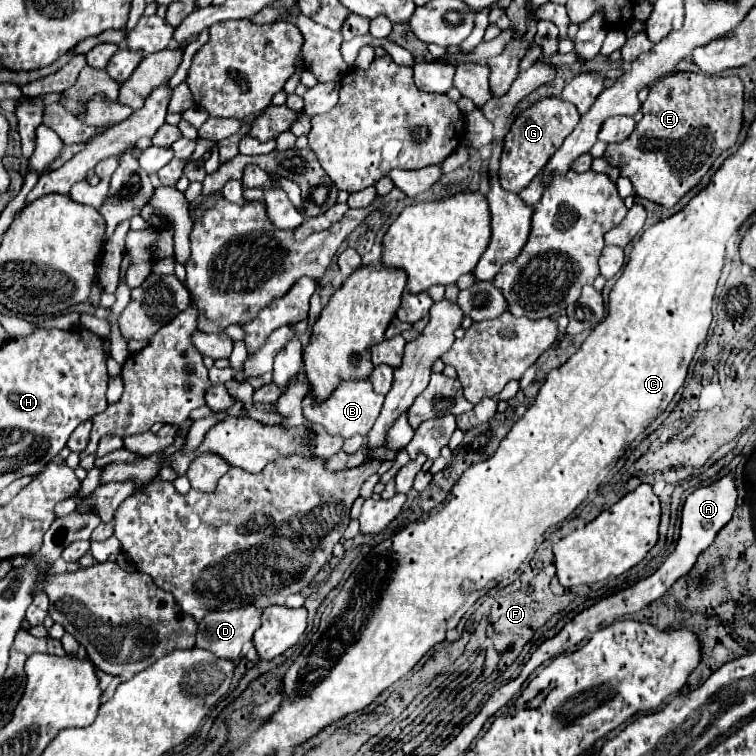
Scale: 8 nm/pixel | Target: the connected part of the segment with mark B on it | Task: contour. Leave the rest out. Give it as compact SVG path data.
M344 381L336 393L332 393L330 399L326 399L322 405L308 405L304 407L304 417L314 423L322 425L330 435L340 435L342 439L348 439L352 435L368 435L374 421L380 415L384 397L374 393L370 381Z

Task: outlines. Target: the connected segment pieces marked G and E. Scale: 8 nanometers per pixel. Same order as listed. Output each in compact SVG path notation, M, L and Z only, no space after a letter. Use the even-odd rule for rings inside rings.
M544 97L532 107L522 111L512 123L510 133L504 137L504 151L500 159L500 185L510 193L520 193L530 181L544 169L546 161L554 155L554 149L562 145L568 133L578 125L580 113L576 105L570 105L556 97Z
M686 71L666 75L650 87L650 95L642 103L644 117L636 125L634 133L622 143L610 143L604 157L612 167L620 167L620 175L632 181L636 195L664 207L674 207L678 199L704 177L716 157L738 141L742 127L742 105L744 85L734 75L702 75Z

